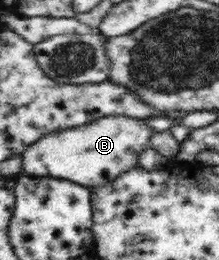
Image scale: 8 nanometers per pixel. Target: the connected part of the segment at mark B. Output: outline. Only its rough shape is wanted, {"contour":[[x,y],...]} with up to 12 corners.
{"contour":[[102,116],[42,135],[25,174],[99,188],[138,164],[147,120]]}

